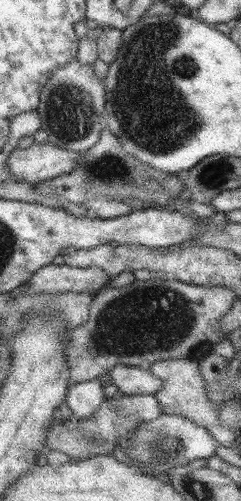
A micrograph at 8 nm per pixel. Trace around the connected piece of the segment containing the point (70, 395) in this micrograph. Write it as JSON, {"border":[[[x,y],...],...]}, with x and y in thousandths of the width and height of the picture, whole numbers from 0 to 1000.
{"border":[[[415,758],[336,760],[286,766],[270,786],[274,810],[315,834],[357,834],[436,800]]]}

